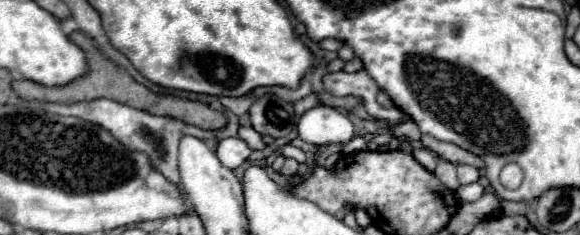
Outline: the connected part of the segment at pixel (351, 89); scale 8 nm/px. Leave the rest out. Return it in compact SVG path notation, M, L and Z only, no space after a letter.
M361 69L357 73L327 73L323 77L323 87L327 93L335 95L335 97L343 97L343 95L355 95L355 97L363 97L367 111L371 111L375 117L379 117L381 121L391 123L399 123L403 113L399 111L387 111L385 107L381 107L377 103L377 93L379 87L375 85L375 81Z

